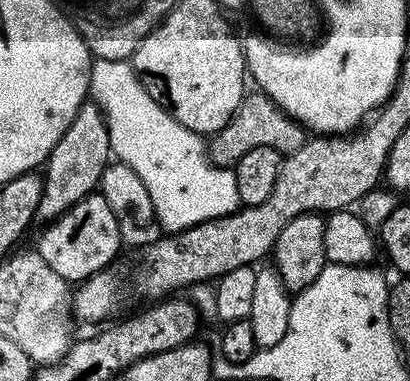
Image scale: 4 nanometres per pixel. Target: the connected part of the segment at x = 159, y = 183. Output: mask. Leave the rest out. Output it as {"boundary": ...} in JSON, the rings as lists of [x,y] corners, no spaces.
{"boundary":[[[94,60],[89,66],[89,92],[95,104],[105,112],[112,156],[120,164],[131,167],[131,171],[135,171],[135,175],[143,179],[143,187],[147,187],[147,195],[151,195],[156,224],[161,224],[166,234],[181,233],[192,225],[237,212],[241,200],[235,187],[233,170],[220,169],[218,165],[209,162],[206,142],[198,134],[183,127],[163,107],[159,107],[159,103],[155,103],[151,95],[147,95],[129,61]]]}

